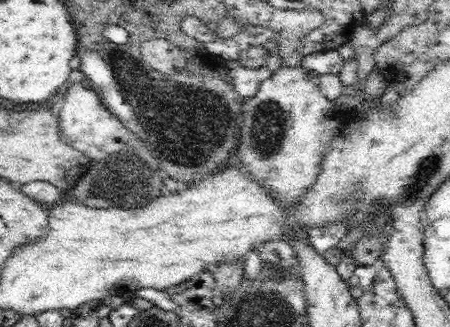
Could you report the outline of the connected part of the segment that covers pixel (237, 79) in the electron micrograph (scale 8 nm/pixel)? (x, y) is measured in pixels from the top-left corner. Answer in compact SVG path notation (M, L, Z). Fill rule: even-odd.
M238 59L226 61L226 68L233 88L241 97L246 99L252 98L259 91L261 82L270 75L267 66L247 69Z

